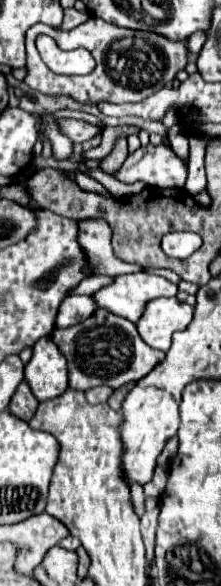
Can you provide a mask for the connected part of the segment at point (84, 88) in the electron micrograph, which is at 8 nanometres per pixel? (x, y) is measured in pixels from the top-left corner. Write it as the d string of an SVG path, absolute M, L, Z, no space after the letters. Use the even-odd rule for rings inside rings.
M92 16L84 24L72 30L58 30L46 24L32 26L26 32L26 52L28 52L28 64L26 64L28 76L24 78L24 84L30 90L42 92L48 96L70 96L80 104L100 104L100 102L124 104L124 102L140 102L150 94L154 94L156 90L164 88L170 80L174 80L176 74L184 70L188 62L188 40L170 40L154 32L120 28ZM38 34L52 36L64 50L84 46L86 50L92 52L96 60L96 68L86 76L54 74L52 70L48 70L48 66L44 66L36 50Z

